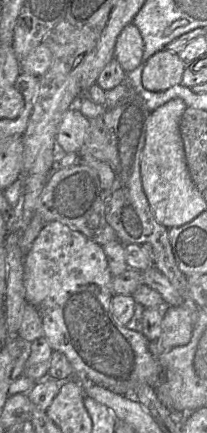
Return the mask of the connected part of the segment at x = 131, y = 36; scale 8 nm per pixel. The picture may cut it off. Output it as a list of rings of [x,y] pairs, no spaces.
[[[132,22],[126,25],[117,37],[114,59],[116,59],[123,70],[128,73],[140,65],[143,53],[143,38],[138,28]]]

